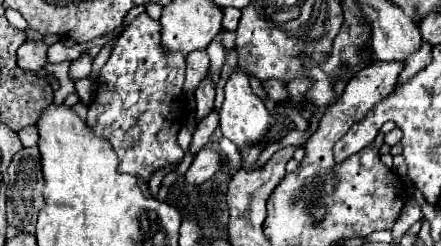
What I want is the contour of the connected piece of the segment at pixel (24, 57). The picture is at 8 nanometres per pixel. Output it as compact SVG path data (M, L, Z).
M24 41L18 47L18 65L24 71L40 71L46 67L48 45L44 41Z

